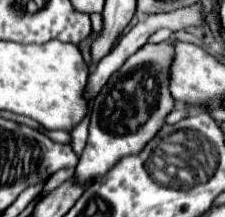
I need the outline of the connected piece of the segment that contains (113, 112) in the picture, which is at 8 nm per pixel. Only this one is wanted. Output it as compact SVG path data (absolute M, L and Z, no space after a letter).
M163 41L163 43L147 43L141 47L141 51L133 53L119 71L115 71L109 77L109 83L99 91L95 101L91 101L91 123L89 123L89 137L87 145L79 157L79 165L75 167L75 179L77 183L93 183L99 179L113 163L117 163L121 157L141 153L143 147L157 135L157 131L165 125L167 115L175 107L175 99L169 95L169 67L173 65L173 45L175 41Z

